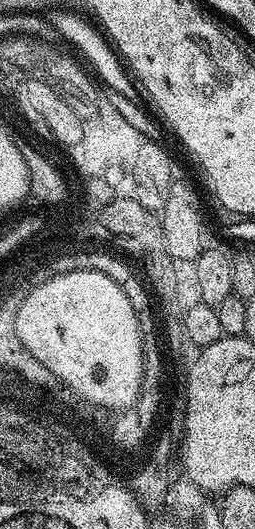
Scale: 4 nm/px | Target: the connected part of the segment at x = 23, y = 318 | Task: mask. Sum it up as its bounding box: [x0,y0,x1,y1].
[17,269,145,407]

